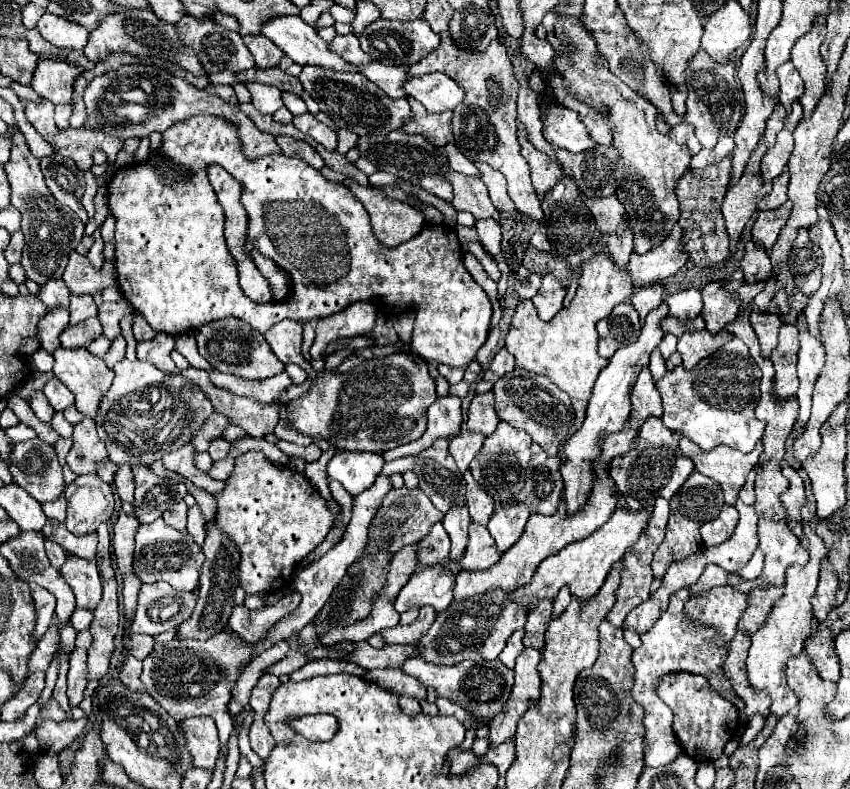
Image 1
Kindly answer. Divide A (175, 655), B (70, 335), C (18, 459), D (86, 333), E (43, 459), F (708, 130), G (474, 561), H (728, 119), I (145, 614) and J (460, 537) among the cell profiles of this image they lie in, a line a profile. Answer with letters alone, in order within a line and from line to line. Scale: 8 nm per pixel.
A
B D
C E
F H
G
I
J

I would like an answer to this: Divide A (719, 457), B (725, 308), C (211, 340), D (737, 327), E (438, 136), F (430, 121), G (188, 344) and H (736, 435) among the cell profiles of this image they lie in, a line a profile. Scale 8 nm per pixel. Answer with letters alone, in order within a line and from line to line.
A
B
C
D
E F
G
H

